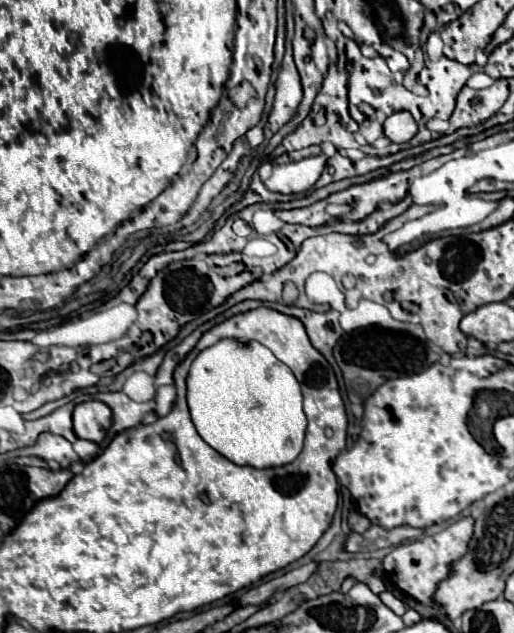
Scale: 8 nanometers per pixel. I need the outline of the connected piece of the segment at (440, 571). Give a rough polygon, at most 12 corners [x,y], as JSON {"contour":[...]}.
{"contour":[[473,519],[395,547],[383,571],[403,593],[431,595],[465,555]]}

